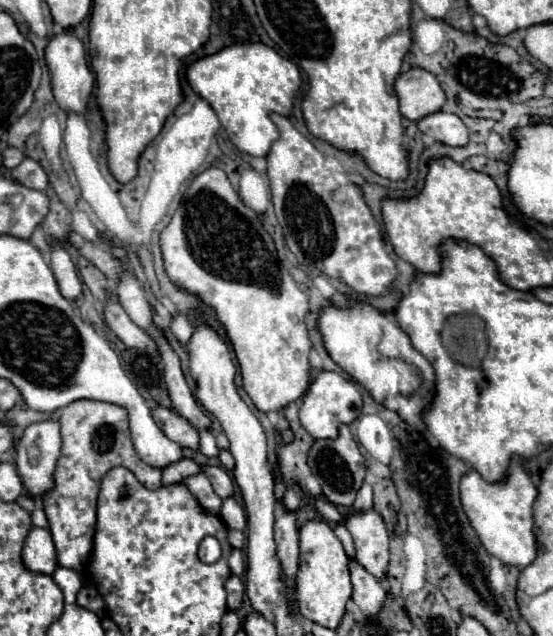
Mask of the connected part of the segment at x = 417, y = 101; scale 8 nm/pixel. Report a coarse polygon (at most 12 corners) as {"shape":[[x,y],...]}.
{"shape":[[412,68],[396,78],[400,114],[418,120],[446,102],[438,80]]}

